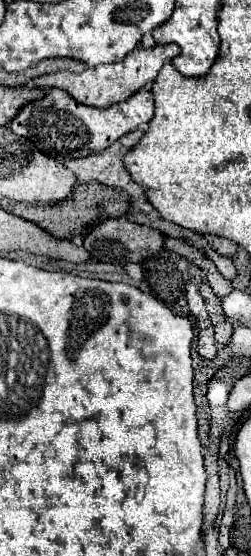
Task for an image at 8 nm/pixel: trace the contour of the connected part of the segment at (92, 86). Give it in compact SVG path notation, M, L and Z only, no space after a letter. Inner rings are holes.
M168 44L168 46L154 46L154 48L140 48L134 50L128 58L124 58L124 62L116 62L112 66L96 66L96 68L88 68L80 74L72 74L72 72L54 72L54 74L44 74L40 78L34 78L32 84L38 88L62 88L66 90L76 102L86 104L86 106L96 106L96 108L108 108L116 102L124 102L128 100L134 92L138 92L140 88L144 88L146 84L154 82L162 64L172 58L176 58L180 54L180 48L176 44Z

